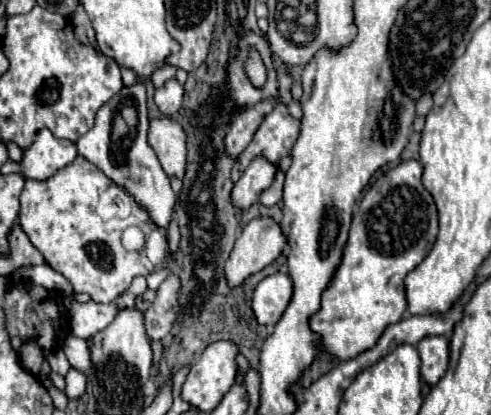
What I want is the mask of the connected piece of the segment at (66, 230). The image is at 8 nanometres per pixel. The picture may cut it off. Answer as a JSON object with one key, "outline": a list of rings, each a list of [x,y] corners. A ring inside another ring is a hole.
{"outline":[[[78,156],[68,168],[60,170],[48,180],[26,180],[26,186],[20,196],[20,214],[18,224],[30,238],[32,246],[40,250],[40,254],[46,258],[46,262],[60,274],[64,274],[76,292],[86,292],[94,302],[110,304],[118,296],[122,296],[130,282],[136,276],[148,276],[152,272],[158,272],[162,268],[172,268],[174,260],[168,252],[168,234],[166,230],[160,230],[148,214],[134,198],[124,190],[122,186],[116,186],[96,164],[88,162],[86,158]],[[128,226],[146,228],[146,244],[142,250],[130,252],[122,246],[122,232]]]}

